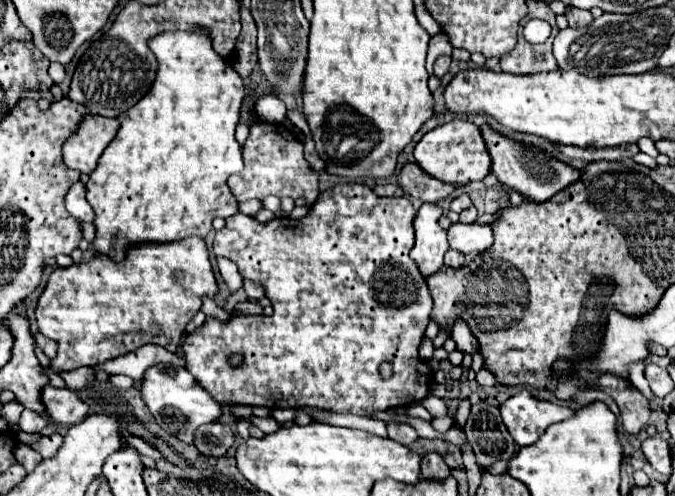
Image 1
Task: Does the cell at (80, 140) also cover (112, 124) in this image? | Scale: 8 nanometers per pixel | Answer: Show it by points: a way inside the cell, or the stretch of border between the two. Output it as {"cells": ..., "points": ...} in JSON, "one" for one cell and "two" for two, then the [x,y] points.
{"cells":"one","points":[[100,135]]}

